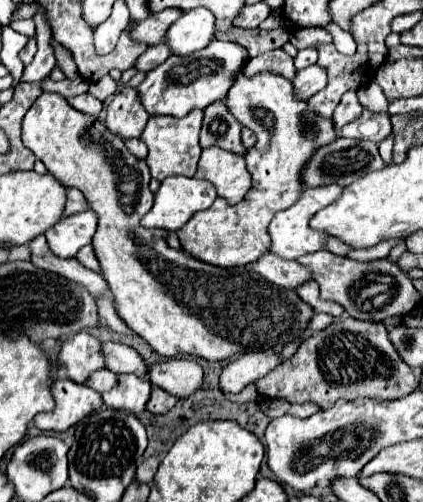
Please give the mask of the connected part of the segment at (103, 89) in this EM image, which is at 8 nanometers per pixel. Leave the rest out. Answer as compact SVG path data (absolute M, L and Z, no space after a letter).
M106 74L102 80L90 84L90 90L88 90L88 92L94 94L98 100L106 100L106 98L112 96L116 90L118 90L118 82L116 82L112 76Z

